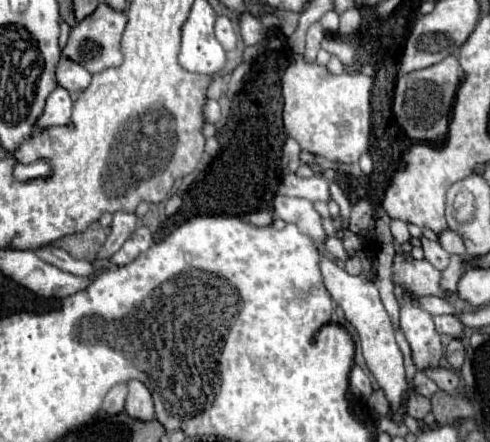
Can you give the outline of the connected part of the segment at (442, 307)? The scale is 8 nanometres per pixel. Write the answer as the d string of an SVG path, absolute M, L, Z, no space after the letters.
M426 295L426 297L418 297L418 303L422 303L422 309L428 311L430 315L452 315L454 313L454 307L448 305L442 297L432 297L432 295Z

